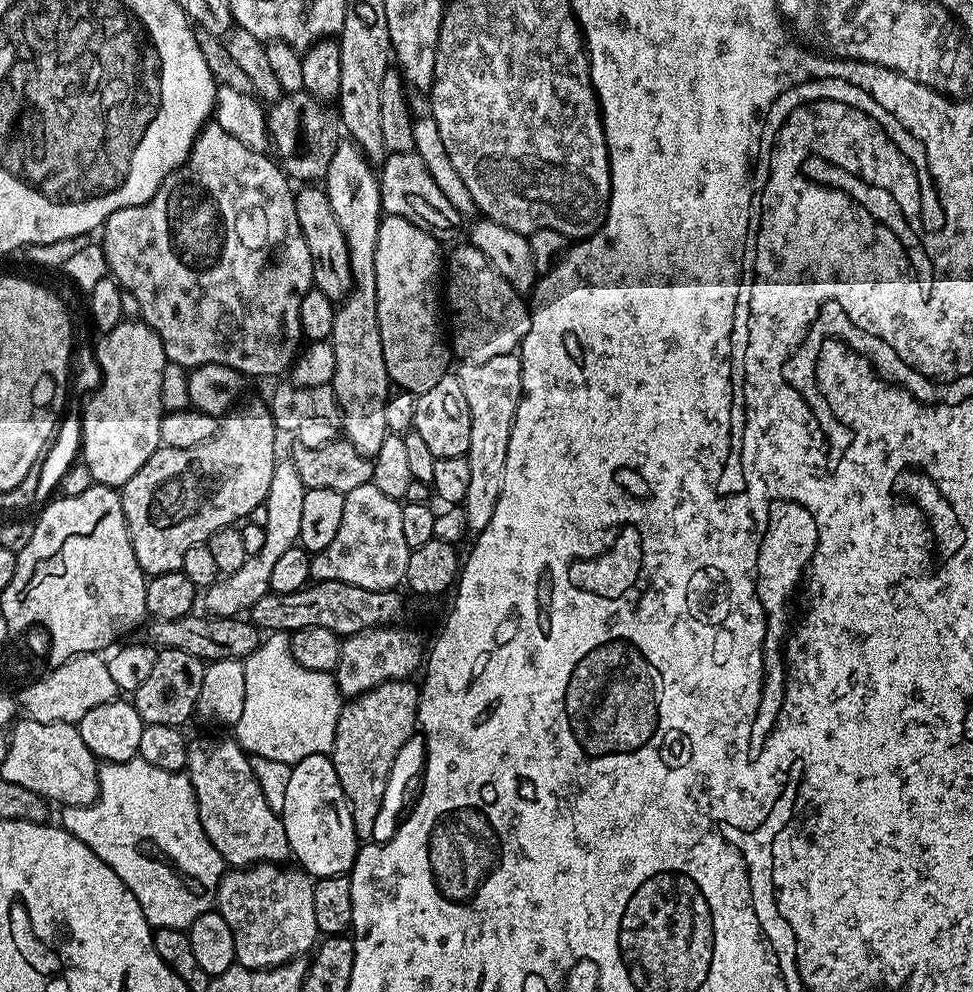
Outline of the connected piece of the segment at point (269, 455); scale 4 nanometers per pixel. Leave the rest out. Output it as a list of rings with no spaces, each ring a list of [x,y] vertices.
[[[267,403],[248,404],[245,408],[237,407],[220,420],[220,429],[202,446],[193,448],[158,449],[126,482],[120,492],[122,510],[126,518],[126,526],[130,534],[130,542],[134,546],[134,558],[138,558],[138,566],[145,577],[151,578],[167,572],[179,572],[182,558],[186,558],[186,550],[203,544],[223,528],[230,528],[247,521],[252,511],[263,505],[266,494],[270,490],[270,478],[274,478],[274,466],[278,459],[276,453],[276,436],[278,429],[272,421],[272,409]]]

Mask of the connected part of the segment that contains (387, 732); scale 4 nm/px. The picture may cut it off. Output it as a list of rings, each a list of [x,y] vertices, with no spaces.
[[[411,679],[391,680],[377,688],[363,692],[361,696],[351,697],[341,707],[338,714],[338,726],[334,734],[334,746],[331,750],[334,774],[338,774],[338,782],[352,807],[352,817],[356,827],[356,835],[361,841],[368,842],[377,835],[378,821],[381,819],[383,795],[386,791],[387,776],[394,765],[394,758],[398,755],[406,741],[417,731],[416,711],[420,701],[417,685]]]

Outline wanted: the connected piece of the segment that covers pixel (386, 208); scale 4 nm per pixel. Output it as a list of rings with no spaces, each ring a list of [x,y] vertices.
[[[388,152],[379,165],[378,179],[380,206],[387,215],[406,218],[406,222],[426,230],[426,234],[441,242],[452,239],[455,241],[455,236],[460,231],[460,235],[465,231],[465,217],[458,210],[454,210],[454,206],[450,206],[450,201],[442,195],[442,190],[438,190],[434,178],[430,178],[430,170],[426,170],[426,162],[422,162],[417,152]]]

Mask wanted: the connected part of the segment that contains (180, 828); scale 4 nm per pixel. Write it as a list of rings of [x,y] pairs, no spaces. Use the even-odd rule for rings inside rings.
[[[139,758],[127,760],[121,764],[104,762],[99,765],[99,769],[100,797],[96,799],[94,804],[88,804],[84,808],[64,808],[61,811],[61,821],[59,820],[59,823],[65,832],[69,832],[71,836],[77,836],[86,847],[94,850],[94,854],[98,854],[98,858],[102,858],[102,862],[106,862],[106,866],[110,866],[110,870],[114,870],[114,874],[118,874],[118,878],[122,878],[122,882],[130,890],[130,894],[134,894],[134,898],[138,898],[138,906],[142,906],[142,914],[148,919],[148,923],[152,925],[153,929],[188,929],[194,922],[194,918],[198,918],[198,914],[206,914],[216,908],[216,891],[226,871],[226,865],[224,859],[218,854],[218,850],[214,850],[210,838],[206,838],[206,830],[202,830],[202,822],[198,814],[198,806],[196,805],[196,795],[192,789],[192,783],[187,771],[171,772],[170,770],[158,770],[158,766],[150,766],[150,762]]]

